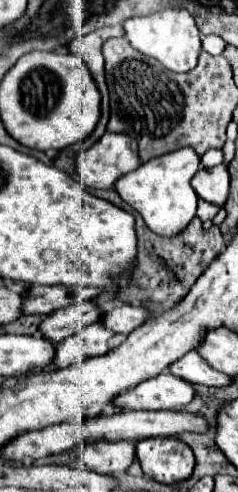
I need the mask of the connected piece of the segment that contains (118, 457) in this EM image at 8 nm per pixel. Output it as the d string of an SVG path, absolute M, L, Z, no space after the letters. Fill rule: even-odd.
M93 442L83 446L81 462L97 474L125 472L135 460L135 444L129 442Z

